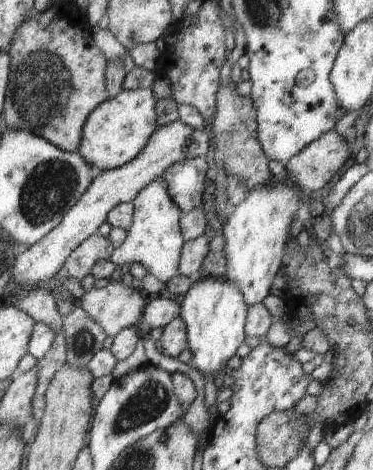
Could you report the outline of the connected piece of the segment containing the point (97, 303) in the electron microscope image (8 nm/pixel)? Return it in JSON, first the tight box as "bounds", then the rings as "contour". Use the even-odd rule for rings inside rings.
{"bounds":[78,280,144,337],"contour":[[[110,280],[103,288],[85,292],[78,303],[89,318],[104,328],[107,336],[114,337],[144,316],[144,295],[137,283],[130,287],[122,281]]]}

